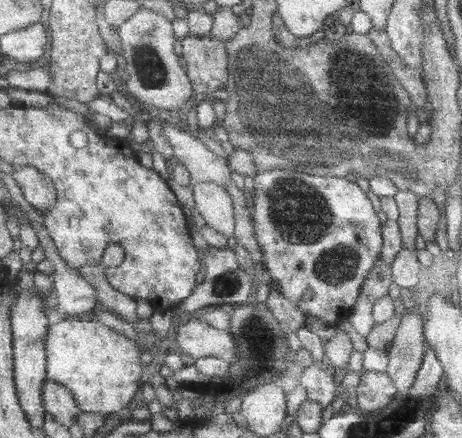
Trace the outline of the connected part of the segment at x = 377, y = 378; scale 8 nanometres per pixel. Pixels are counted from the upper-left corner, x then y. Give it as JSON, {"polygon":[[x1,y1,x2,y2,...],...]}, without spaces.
{"polygon":[[363,371,359,385,354,390,353,405,364,414,377,412,389,406,398,391,389,374]]}

